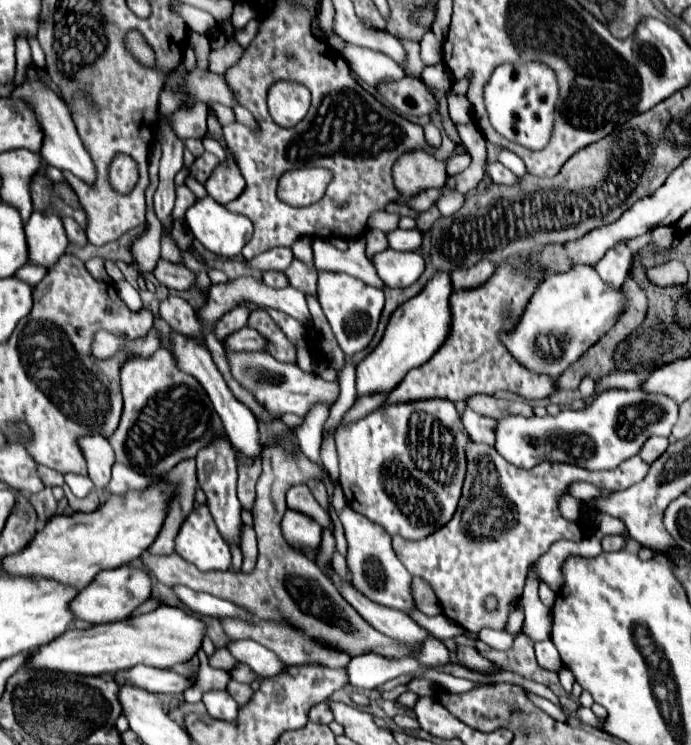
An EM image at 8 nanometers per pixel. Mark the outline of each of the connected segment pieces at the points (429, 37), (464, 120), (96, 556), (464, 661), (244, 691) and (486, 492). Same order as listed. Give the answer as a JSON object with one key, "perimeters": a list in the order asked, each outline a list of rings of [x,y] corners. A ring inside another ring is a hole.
{"perimeters":[[[[427,32],[423,38],[421,38],[421,60],[425,66],[433,66],[433,64],[439,64],[443,60],[443,54],[441,54],[443,46],[441,42],[433,36],[433,32]]],[[[447,93],[448,112],[451,120],[456,124],[467,124],[472,122],[471,105],[466,95],[455,95]]],[[[159,480],[145,492],[127,492],[123,496],[115,496],[95,512],[53,516],[43,530],[39,530],[23,550],[19,550],[19,554],[5,556],[1,566],[5,574],[11,576],[43,576],[83,590],[97,572],[129,564],[153,544],[165,518],[165,502],[169,496],[167,490],[171,488]]],[[[461,646],[457,648],[457,658],[459,658],[459,666],[471,670],[471,672],[477,672],[477,674],[497,674],[501,672],[501,666],[485,656],[481,656],[475,648],[471,646]]],[[[229,680],[227,692],[237,700],[239,706],[247,704],[247,700],[251,700],[251,696],[253,696],[253,688],[251,688],[249,684],[239,684],[239,682],[235,682],[235,680]]],[[[473,442],[467,446],[463,498],[459,500],[451,522],[423,540],[393,536],[393,550],[411,576],[423,578],[433,588],[447,618],[471,632],[479,632],[485,628],[485,624],[489,628],[503,630],[511,598],[523,592],[527,566],[543,556],[557,540],[579,542],[579,524],[565,520],[557,508],[557,498],[567,490],[567,486],[583,480],[609,486],[609,490],[623,490],[643,480],[647,470],[649,464],[639,456],[625,460],[615,470],[603,472],[591,472],[579,466],[555,462],[543,462],[531,470],[525,470],[507,464],[495,452],[495,448]],[[465,530],[471,530],[471,534]],[[495,532],[499,532],[499,536],[493,536]],[[471,536],[491,540],[471,540]],[[489,596],[497,598],[495,610],[485,608],[485,600]]]]}

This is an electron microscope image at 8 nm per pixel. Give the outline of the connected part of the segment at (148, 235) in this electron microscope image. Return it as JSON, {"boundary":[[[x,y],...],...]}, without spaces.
{"boundary":[[[147,210],[147,232],[133,244],[133,264],[139,268],[141,274],[147,274],[155,268],[159,260],[159,236],[161,224],[153,210]]]}

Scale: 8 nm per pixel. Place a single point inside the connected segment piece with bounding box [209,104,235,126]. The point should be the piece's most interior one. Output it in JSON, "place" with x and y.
{"place":[225,115]}

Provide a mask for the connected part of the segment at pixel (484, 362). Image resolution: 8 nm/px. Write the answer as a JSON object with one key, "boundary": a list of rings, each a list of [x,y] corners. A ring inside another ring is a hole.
{"boundary":[[[503,262],[487,280],[487,284],[473,290],[453,292],[449,298],[451,332],[447,340],[443,342],[439,352],[431,356],[431,360],[407,372],[403,382],[387,394],[385,404],[405,404],[429,398],[459,402],[475,394],[493,396],[497,390],[519,394],[525,400],[551,396],[555,392],[555,380],[523,368],[497,338],[499,330],[511,330],[515,326],[533,290],[537,288],[537,280],[539,276],[525,270],[519,262]]]}

